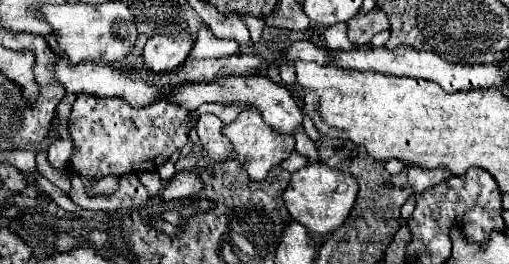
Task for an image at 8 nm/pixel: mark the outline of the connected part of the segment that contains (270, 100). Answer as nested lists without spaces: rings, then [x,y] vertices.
[[[254,75],[254,77],[220,77],[214,83],[208,83],[206,87],[200,87],[200,83],[194,85],[180,85],[176,89],[172,89],[172,93],[166,93],[166,97],[178,105],[186,105],[190,111],[198,109],[204,103],[220,103],[220,105],[242,105],[248,103],[250,107],[256,107],[264,121],[274,127],[280,129],[282,133],[296,133],[296,129],[300,127],[302,121],[302,113],[296,105],[296,101],[292,99],[292,95],[288,93],[288,89],[276,85],[274,81],[270,81],[268,77],[262,75]]]

